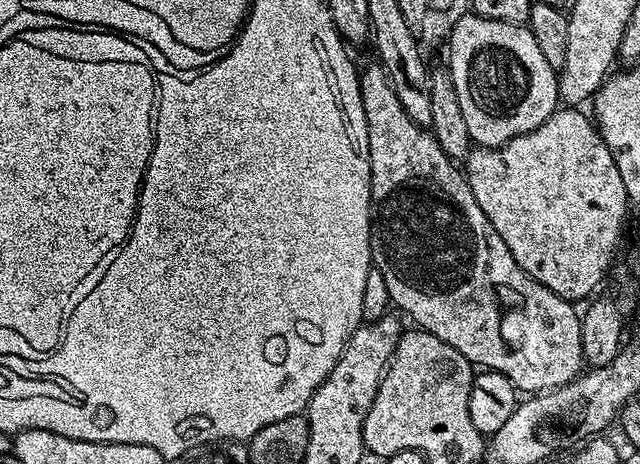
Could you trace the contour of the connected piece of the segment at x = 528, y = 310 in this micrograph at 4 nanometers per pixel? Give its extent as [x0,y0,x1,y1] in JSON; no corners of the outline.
[363,98,583,394]

